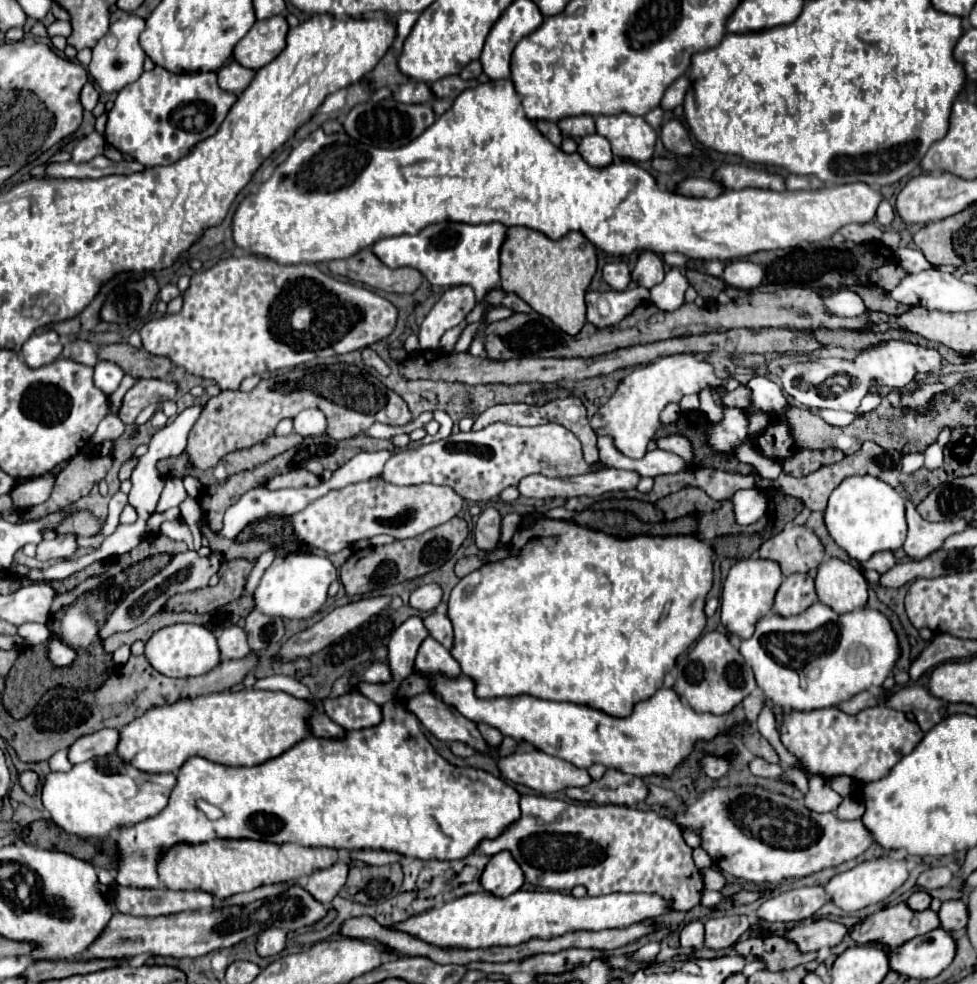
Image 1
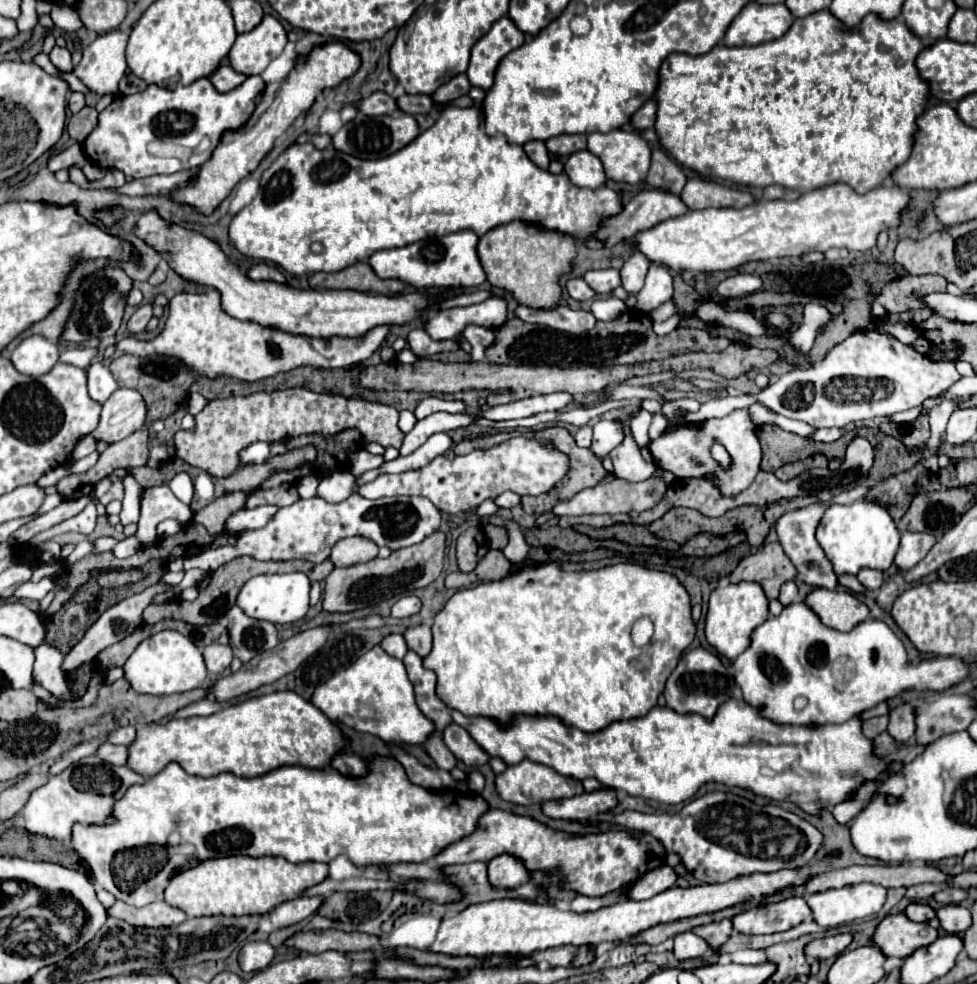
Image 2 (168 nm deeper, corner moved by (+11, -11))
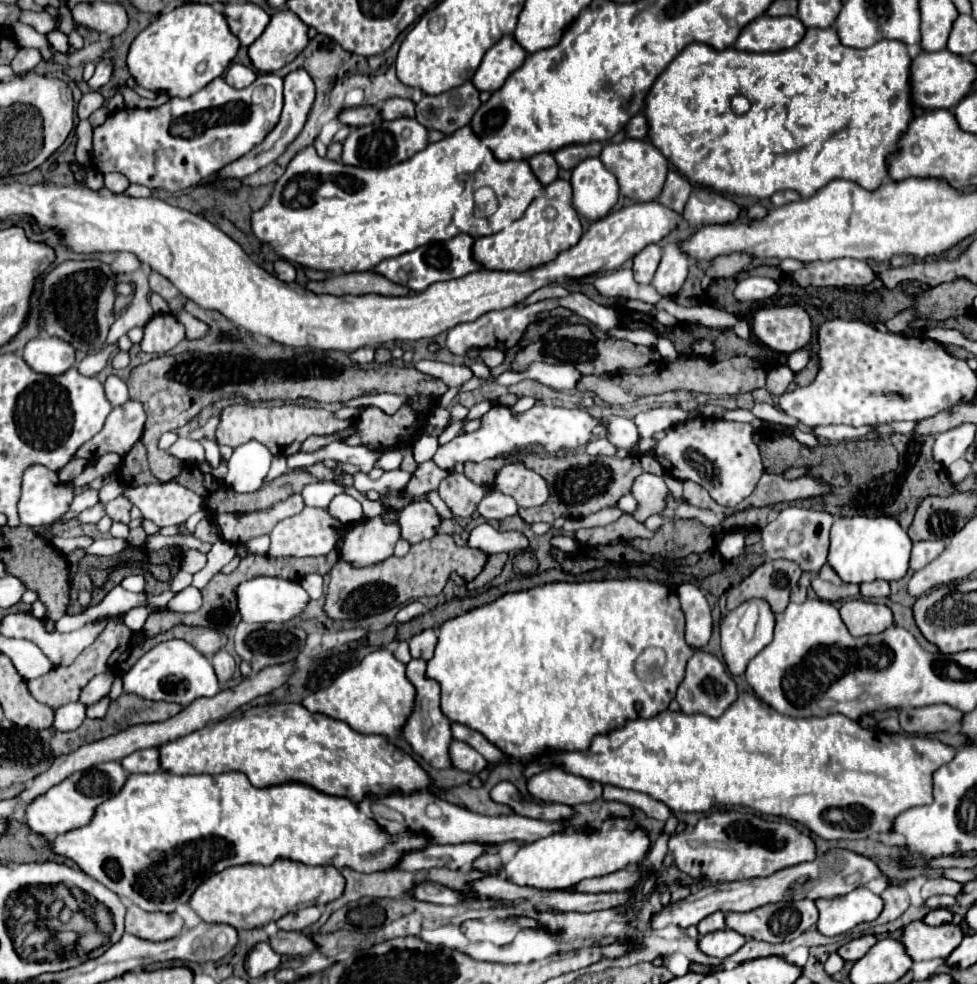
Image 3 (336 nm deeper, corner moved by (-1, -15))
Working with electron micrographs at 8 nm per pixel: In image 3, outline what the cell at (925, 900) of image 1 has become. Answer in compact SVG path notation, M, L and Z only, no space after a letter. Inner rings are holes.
M946 908L930 910L930 912L926 914L924 922L926 922L926 924L930 924L930 926L940 926L940 924L948 924L948 922L952 922L952 912L950 912L950 910L946 910Z

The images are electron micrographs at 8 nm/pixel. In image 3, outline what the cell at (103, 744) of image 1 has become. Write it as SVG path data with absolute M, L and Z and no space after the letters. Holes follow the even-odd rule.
M148 748L148 750L138 750L122 760L122 766L126 768L128 774L132 772L158 772L160 770L160 760L158 760L158 748Z

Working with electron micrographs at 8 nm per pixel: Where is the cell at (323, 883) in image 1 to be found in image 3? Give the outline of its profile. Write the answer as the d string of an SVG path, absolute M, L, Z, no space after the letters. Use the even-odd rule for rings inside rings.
M310 906L310 908L282 916L276 924L280 930L304 930L304 928L312 926L318 918L320 918L320 908Z

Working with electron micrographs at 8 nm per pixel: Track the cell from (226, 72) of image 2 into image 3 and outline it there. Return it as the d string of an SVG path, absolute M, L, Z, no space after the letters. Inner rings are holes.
M232 64L226 74L224 74L226 82L234 88L246 88L250 86L254 80L256 80L256 72L248 66L242 66L242 64Z

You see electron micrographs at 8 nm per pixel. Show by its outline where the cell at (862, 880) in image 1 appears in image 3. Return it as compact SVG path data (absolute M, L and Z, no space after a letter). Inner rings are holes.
M860 886L844 896L818 898L816 908L820 912L816 922L818 932L824 936L838 936L862 922L876 920L882 912L882 898Z

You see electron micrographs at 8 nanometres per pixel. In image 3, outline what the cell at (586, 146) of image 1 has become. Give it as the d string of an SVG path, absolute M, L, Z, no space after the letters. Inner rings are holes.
M586 158L572 170L570 178L574 198L574 208L590 218L604 218L618 202L618 182L612 172L600 162L600 158Z

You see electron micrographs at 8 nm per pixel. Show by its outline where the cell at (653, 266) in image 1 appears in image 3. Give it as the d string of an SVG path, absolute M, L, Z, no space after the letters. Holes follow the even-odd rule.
M648 244L634 256L634 280L640 284L650 284L658 268L662 248L658 244Z

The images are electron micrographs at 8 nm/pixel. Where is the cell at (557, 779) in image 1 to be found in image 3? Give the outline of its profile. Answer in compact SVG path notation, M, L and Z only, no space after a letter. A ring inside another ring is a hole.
M560 768L540 772L528 780L530 794L540 802L558 802L576 806L582 802L594 802L602 796L602 784L586 780L582 776L568 774Z

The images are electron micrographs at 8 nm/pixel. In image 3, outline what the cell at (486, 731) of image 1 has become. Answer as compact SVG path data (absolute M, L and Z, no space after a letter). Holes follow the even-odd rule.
M456 740L450 744L450 762L456 770L470 772L470 774L480 774L488 764L482 754L478 754L466 742L456 742Z

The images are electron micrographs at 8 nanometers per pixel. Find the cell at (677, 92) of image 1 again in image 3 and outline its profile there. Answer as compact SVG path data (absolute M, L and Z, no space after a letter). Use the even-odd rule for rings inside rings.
M638 114L630 120L630 124L626 124L626 136L628 138L638 138L638 140L644 140L648 134L648 124L646 124L646 118L644 114Z

